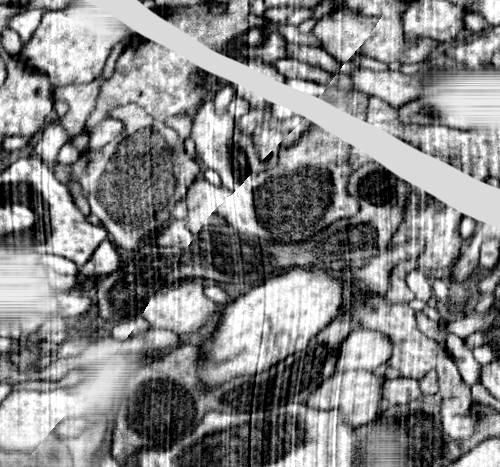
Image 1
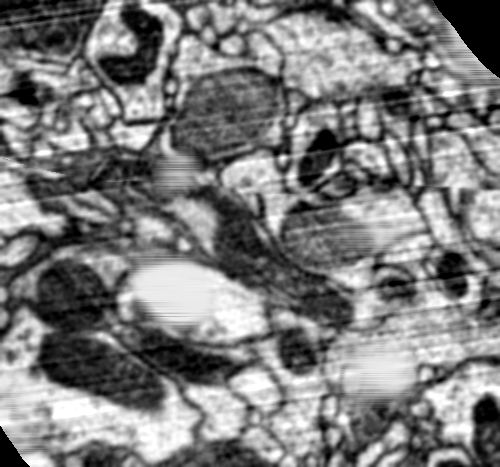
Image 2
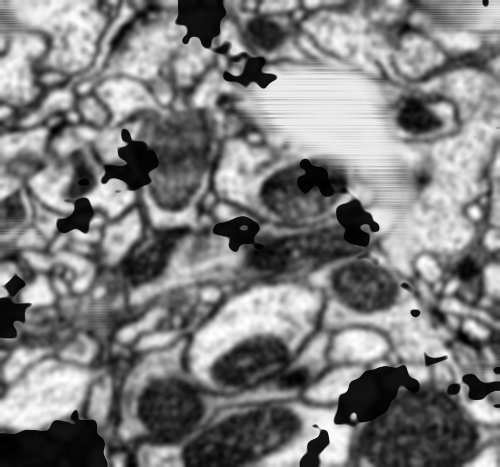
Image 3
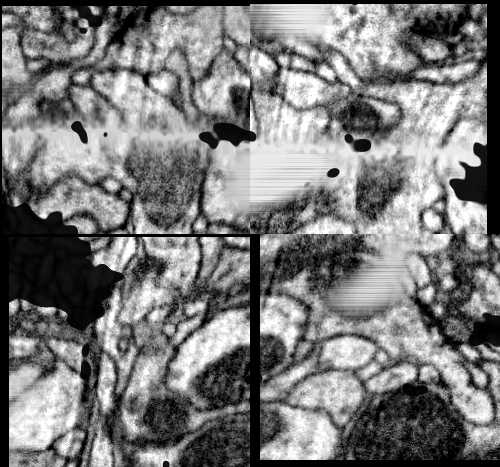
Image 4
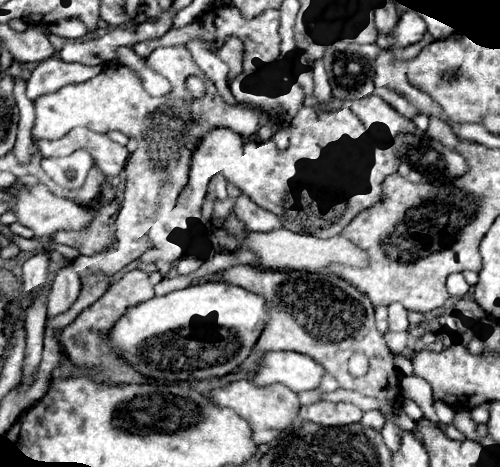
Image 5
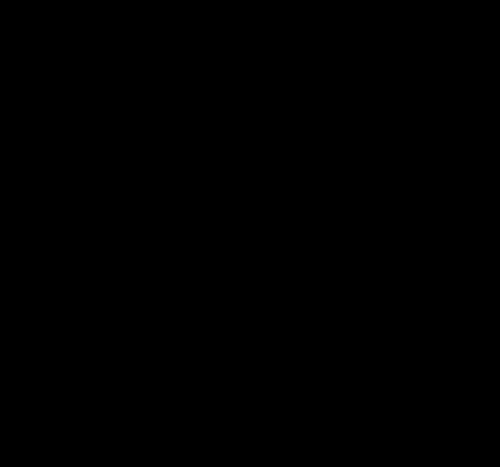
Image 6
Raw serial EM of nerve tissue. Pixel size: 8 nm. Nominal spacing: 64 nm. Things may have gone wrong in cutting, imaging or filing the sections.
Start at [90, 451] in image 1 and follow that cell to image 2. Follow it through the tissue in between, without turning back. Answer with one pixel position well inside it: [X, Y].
[16, 253]

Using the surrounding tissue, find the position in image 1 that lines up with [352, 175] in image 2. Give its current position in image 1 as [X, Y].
[272, 135]

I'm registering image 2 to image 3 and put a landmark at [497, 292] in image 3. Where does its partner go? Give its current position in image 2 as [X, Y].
[383, 445]

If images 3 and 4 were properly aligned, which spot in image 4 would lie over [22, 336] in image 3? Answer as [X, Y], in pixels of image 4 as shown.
[31, 347]

